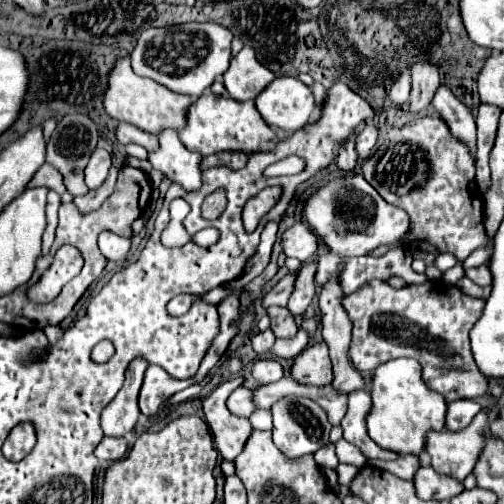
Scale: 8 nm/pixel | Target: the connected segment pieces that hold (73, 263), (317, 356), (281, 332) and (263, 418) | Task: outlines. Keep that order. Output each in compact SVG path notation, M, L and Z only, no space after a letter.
M63 245L55 253L49 269L39 277L35 285L27 289L27 297L35 303L53 301L63 289L63 285L69 283L71 277L75 277L81 271L81 267L83 267L83 257L79 249L75 249L73 245Z
M321 341L301 351L293 359L291 377L303 385L317 385L317 387L329 385L333 371L331 371L331 359L329 359L327 345Z
M269 307L267 313L271 319L271 331L275 333L275 337L279 337L279 339L295 337L297 325L287 307Z
M259 409L259 411L255 411L255 413L249 417L249 421L251 421L253 429L265 429L265 431L271 431L273 427L272 415L269 409Z

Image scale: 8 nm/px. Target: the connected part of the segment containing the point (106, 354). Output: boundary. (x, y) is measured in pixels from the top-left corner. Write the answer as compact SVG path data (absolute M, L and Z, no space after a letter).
M101 341L101 343L97 343L97 345L93 347L91 361L95 361L95 363L105 363L113 353L115 353L113 345L111 345L109 341Z

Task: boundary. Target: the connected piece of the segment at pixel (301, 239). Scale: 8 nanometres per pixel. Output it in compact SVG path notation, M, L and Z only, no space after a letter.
M295 223L291 229L283 233L283 251L287 257L295 257L299 261L309 261L317 251L317 237L305 223Z

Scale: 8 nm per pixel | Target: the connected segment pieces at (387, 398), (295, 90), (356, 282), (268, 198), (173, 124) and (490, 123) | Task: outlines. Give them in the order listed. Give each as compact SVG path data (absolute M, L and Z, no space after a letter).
M395 359L377 365L371 381L371 409L367 413L369 437L383 449L397 451L401 455L419 455L425 445L427 431L443 429L443 417L447 411L447 401L439 393L431 393L421 381L421 365L411 359Z
M277 77L255 97L255 107L269 127L291 133L311 119L313 93L295 77Z
M397 247L391 249L389 253L381 255L381 257L351 257L345 263L345 269L341 273L341 285L345 295L355 293L357 289L361 289L363 285L367 285L373 279L381 279L387 281L389 277L401 277L405 279L405 283L421 283L427 279L427 275L419 275L411 269L411 253L407 253L405 247Z
M265 187L259 195L251 197L243 209L243 223L245 231L255 231L263 215L267 215L275 203L281 199L281 187Z
M119 57L107 77L107 89L103 95L103 107L105 113L117 119L117 121L127 121L143 131L151 131L151 133L159 133L159 129L171 127L171 129L179 129L179 125L183 125L183 117L185 117L185 109L193 99L187 95L179 95L169 91L167 87L147 79L147 77L139 77L133 73L131 65L129 65L129 57Z
M481 103L477 111L477 185L479 189L487 189L489 185L489 151L493 149L495 137L497 137L497 125L499 115L503 109L495 105Z

